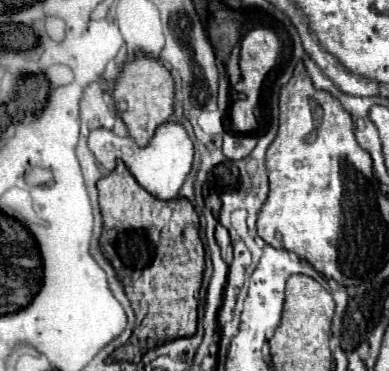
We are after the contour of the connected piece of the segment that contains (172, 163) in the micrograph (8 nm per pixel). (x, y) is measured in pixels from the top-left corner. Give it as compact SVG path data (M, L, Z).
M178 122L162 124L146 148L140 148L130 136L116 136L112 130L106 130L106 128L92 130L88 138L88 146L96 156L96 160L106 170L114 170L114 162L120 158L128 166L132 176L138 180L138 184L144 186L144 190L148 190L152 196L160 200L178 198L178 192L192 168L192 158L194 158L194 144L186 134L184 126Z

